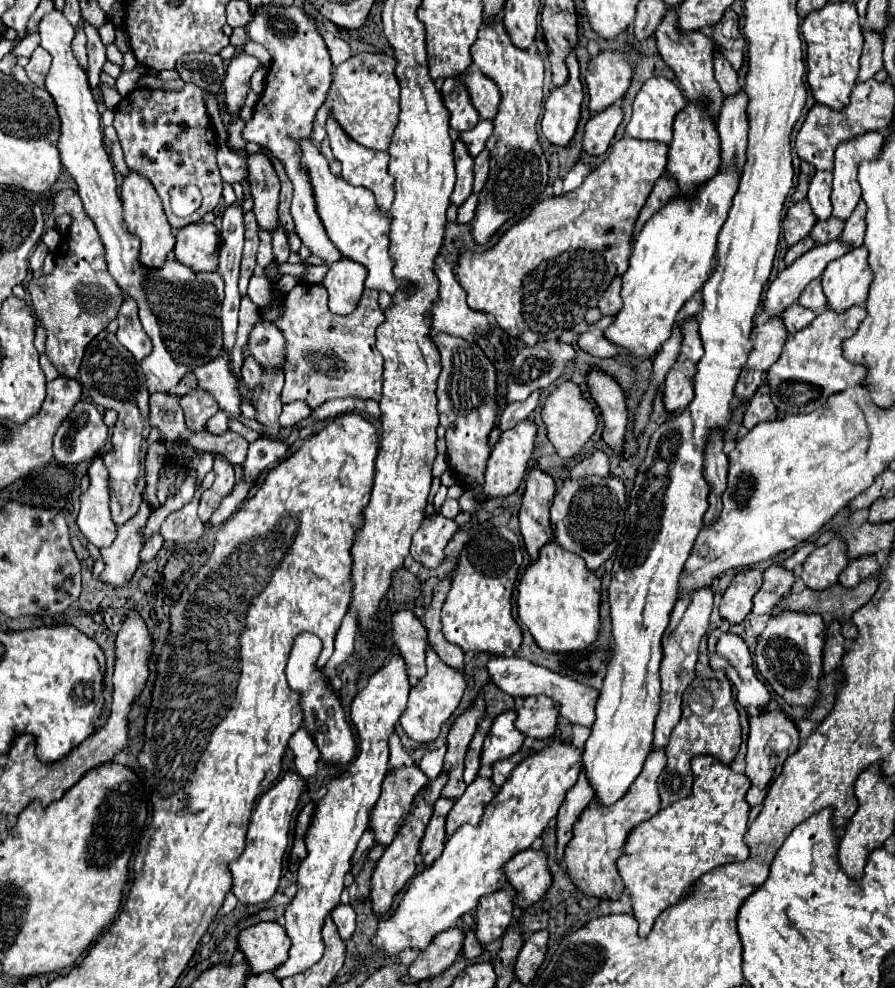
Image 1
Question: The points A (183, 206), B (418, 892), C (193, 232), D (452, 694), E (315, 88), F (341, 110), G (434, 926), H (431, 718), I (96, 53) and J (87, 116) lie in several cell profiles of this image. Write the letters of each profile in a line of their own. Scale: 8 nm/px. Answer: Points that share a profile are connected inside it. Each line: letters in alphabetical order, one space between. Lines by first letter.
A
B G
C
D H
E
F
I
J

